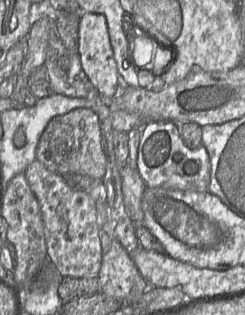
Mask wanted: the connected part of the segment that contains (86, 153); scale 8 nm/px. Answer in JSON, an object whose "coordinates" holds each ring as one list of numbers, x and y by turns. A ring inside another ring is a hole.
{"coordinates":[[76,108,52,118,39,139,36,159,48,170,63,177,88,175,103,179,106,173,107,157,103,148,98,115,89,108]]}

